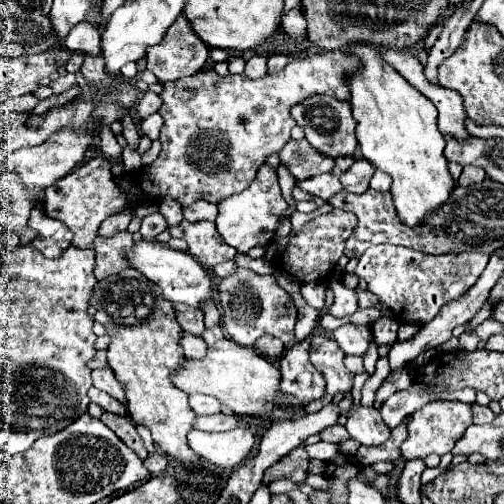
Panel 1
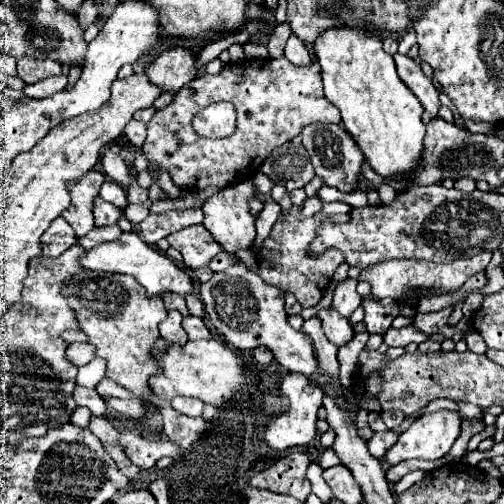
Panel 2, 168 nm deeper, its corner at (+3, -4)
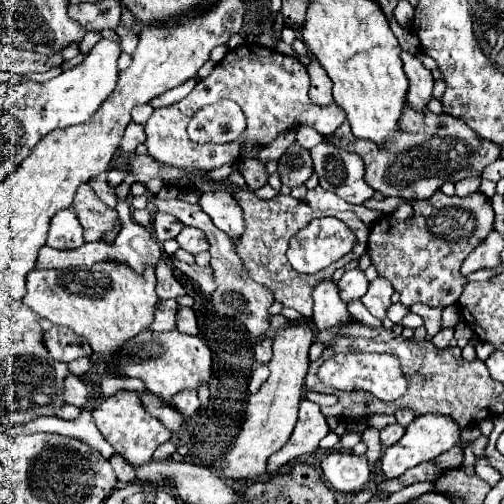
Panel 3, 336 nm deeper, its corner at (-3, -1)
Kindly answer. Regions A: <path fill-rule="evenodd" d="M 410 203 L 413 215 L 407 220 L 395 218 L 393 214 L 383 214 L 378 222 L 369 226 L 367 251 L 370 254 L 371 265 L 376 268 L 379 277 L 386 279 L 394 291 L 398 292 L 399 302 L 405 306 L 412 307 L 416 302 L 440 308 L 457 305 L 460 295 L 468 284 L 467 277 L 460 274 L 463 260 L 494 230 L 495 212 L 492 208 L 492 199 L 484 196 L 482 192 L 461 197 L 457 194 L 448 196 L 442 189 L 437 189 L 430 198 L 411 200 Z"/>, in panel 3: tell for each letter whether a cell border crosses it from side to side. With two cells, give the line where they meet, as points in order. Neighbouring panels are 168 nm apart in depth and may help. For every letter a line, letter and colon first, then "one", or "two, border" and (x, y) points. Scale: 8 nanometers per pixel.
A: one

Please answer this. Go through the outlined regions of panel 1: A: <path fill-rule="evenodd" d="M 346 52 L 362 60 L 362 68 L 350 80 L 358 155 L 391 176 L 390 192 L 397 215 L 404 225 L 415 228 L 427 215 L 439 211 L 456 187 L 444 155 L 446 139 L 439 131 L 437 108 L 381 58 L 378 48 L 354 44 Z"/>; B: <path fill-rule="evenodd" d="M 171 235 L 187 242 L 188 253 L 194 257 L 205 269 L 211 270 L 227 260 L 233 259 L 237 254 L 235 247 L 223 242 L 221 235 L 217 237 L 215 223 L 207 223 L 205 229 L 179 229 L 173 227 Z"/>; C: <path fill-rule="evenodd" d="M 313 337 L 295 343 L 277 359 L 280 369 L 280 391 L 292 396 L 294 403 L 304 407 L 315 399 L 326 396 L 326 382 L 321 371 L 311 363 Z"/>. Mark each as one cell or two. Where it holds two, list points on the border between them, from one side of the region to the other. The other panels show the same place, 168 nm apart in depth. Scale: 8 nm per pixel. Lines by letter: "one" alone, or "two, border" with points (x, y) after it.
A: one
B: one
C: one

